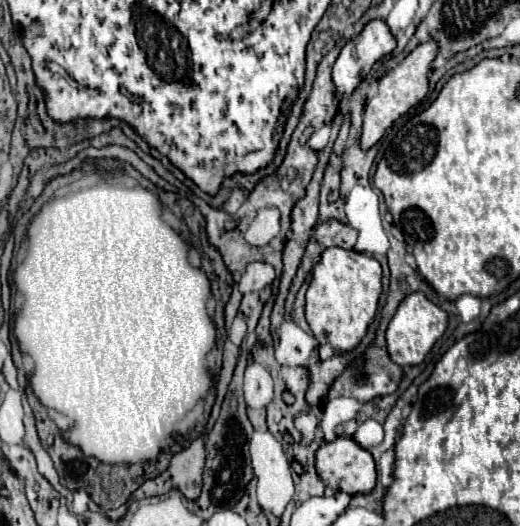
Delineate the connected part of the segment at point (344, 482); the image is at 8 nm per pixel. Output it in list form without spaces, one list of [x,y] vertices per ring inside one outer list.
[[[340,436],[332,442],[324,442],[316,450],[316,472],[334,490],[342,490],[350,496],[354,494],[366,494],[374,488],[376,484],[376,468],[374,468],[374,458],[368,450],[358,446],[352,438]]]

